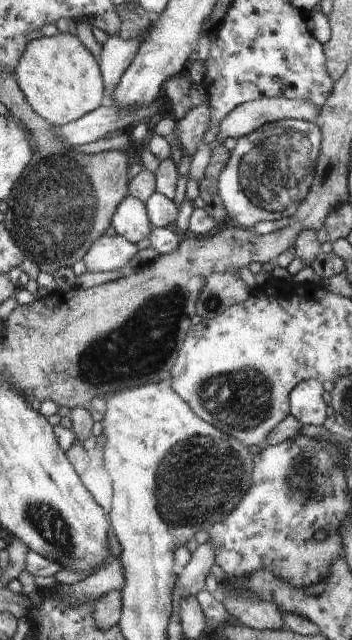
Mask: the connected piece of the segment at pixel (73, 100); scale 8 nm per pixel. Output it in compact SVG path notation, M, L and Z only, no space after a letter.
M59 32L27 46L16 76L35 112L49 124L62 126L84 118L101 106L105 86L101 80L103 70L99 70L99 66L77 36Z

